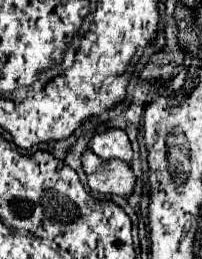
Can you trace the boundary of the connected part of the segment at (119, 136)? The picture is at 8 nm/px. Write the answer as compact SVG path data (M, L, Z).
M108 127L102 133L96 133L90 139L90 149L102 159L122 159L126 163L130 163L132 159L132 147L128 135L116 127Z

